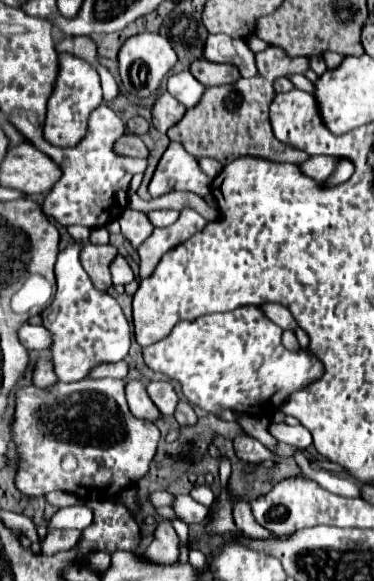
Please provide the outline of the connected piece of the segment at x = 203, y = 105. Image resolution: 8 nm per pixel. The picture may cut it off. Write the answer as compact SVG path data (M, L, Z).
M282 51L282 53L274 53L274 69L258 71L254 81L238 79L232 85L208 87L202 95L202 101L196 107L188 109L184 119L168 131L170 141L182 143L184 149L196 159L212 157L220 161L222 165L228 165L230 161L242 155L254 155L254 157L264 157L270 161L284 161L284 163L296 163L296 165L308 161L310 159L308 153L278 141L270 125L270 101L276 95L274 81L278 77L288 77L296 73L304 75L308 69L310 69L310 61L306 57L290 59Z

